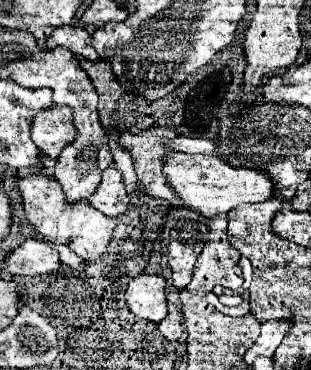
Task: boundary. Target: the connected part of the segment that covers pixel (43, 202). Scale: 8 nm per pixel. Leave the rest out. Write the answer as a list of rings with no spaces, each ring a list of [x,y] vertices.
[[[32,174],[26,178],[18,178],[16,182],[18,182],[18,192],[22,196],[22,202],[24,202],[24,212],[26,212],[28,222],[46,240],[52,240],[56,244],[66,244],[84,260],[94,260],[106,250],[112,230],[116,226],[116,218],[108,218],[100,214],[88,202],[76,202],[76,206],[72,206],[70,202],[66,202],[60,184],[50,176]]]

